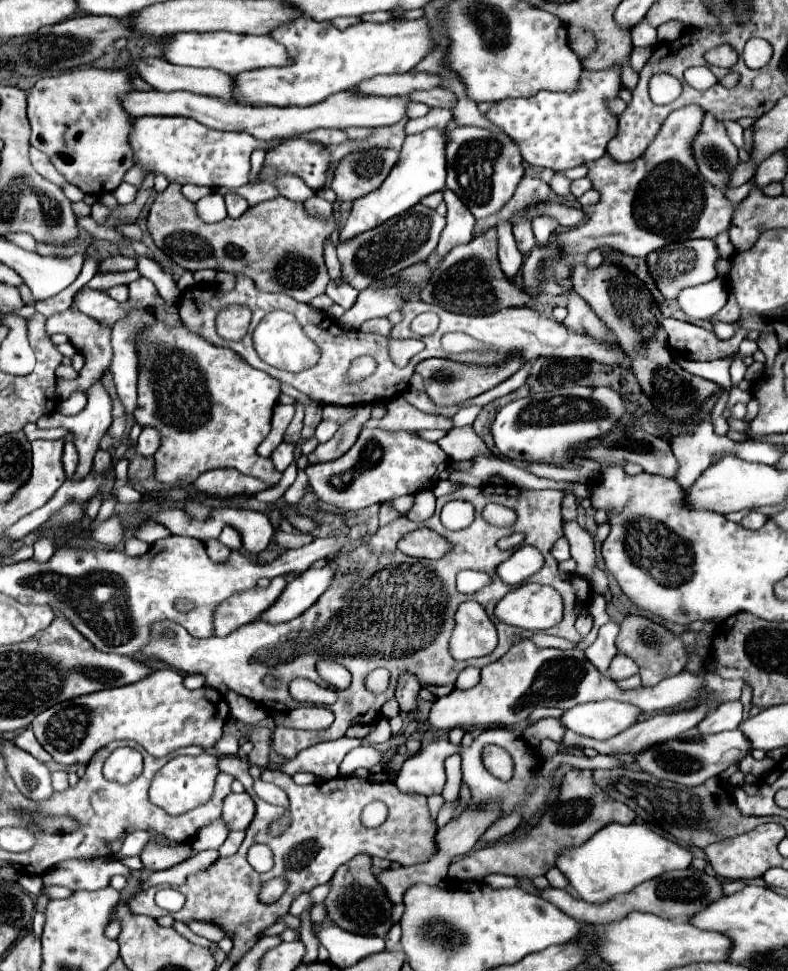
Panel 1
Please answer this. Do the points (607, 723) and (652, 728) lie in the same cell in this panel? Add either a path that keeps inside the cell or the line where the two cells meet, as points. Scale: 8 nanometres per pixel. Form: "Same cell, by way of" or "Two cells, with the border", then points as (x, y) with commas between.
Two cells, with the border (609, 737), (618, 735), (619, 733), (626, 731), (629, 727), (631, 727), (631, 725), (634, 725), (636, 722), (638, 722), (638, 720), (640, 720)

